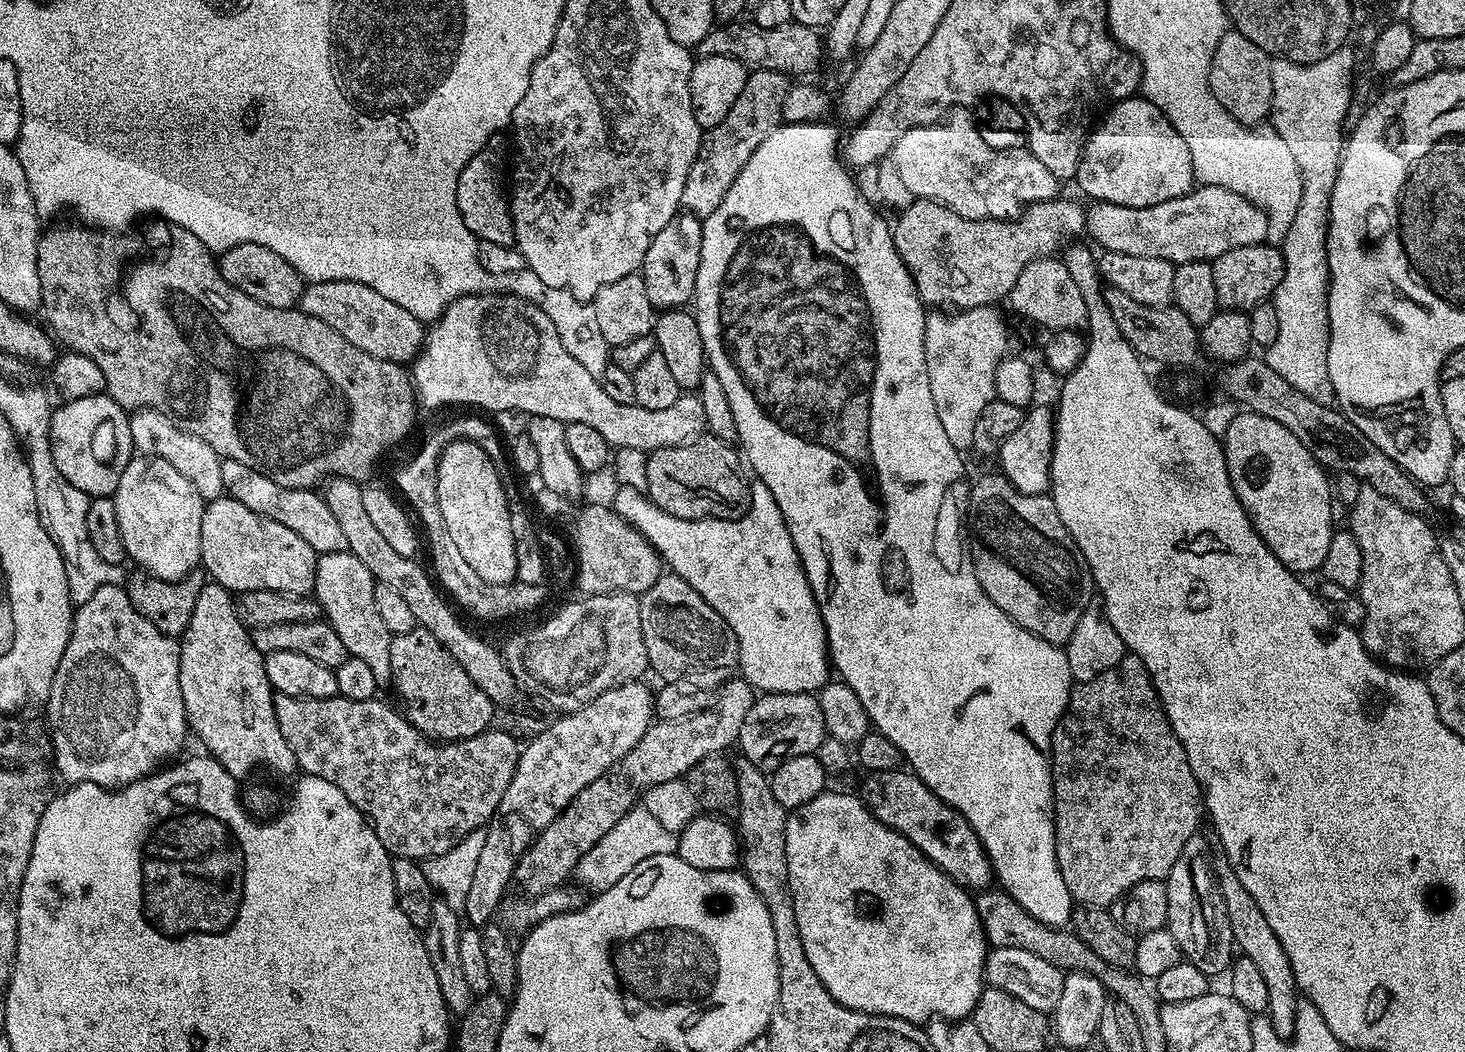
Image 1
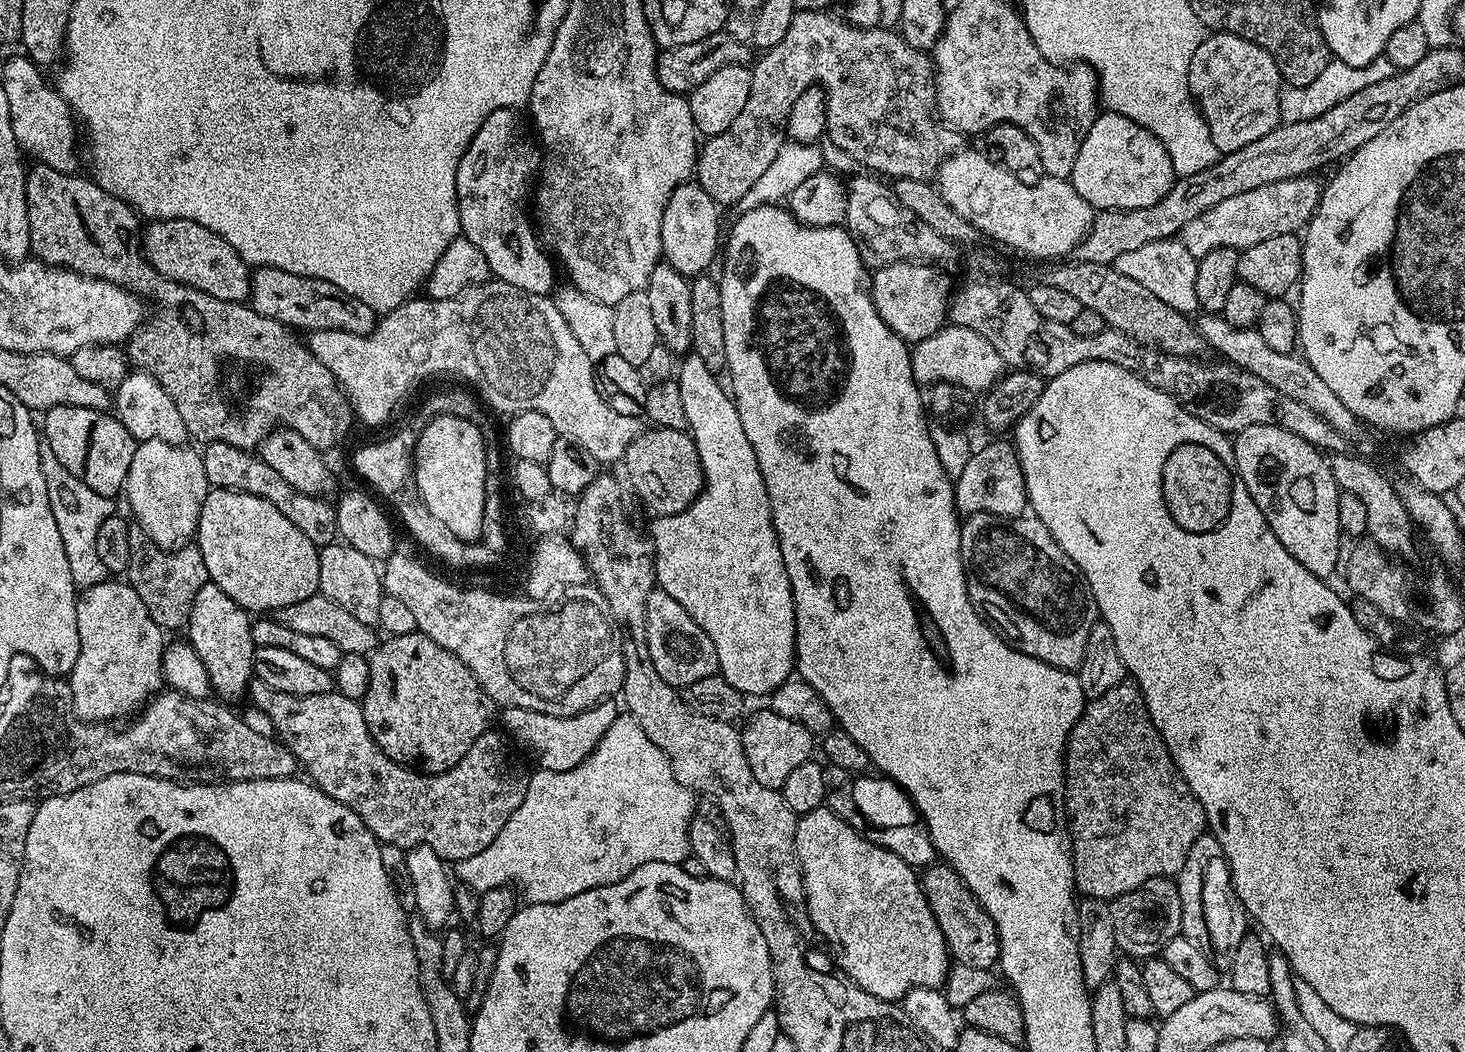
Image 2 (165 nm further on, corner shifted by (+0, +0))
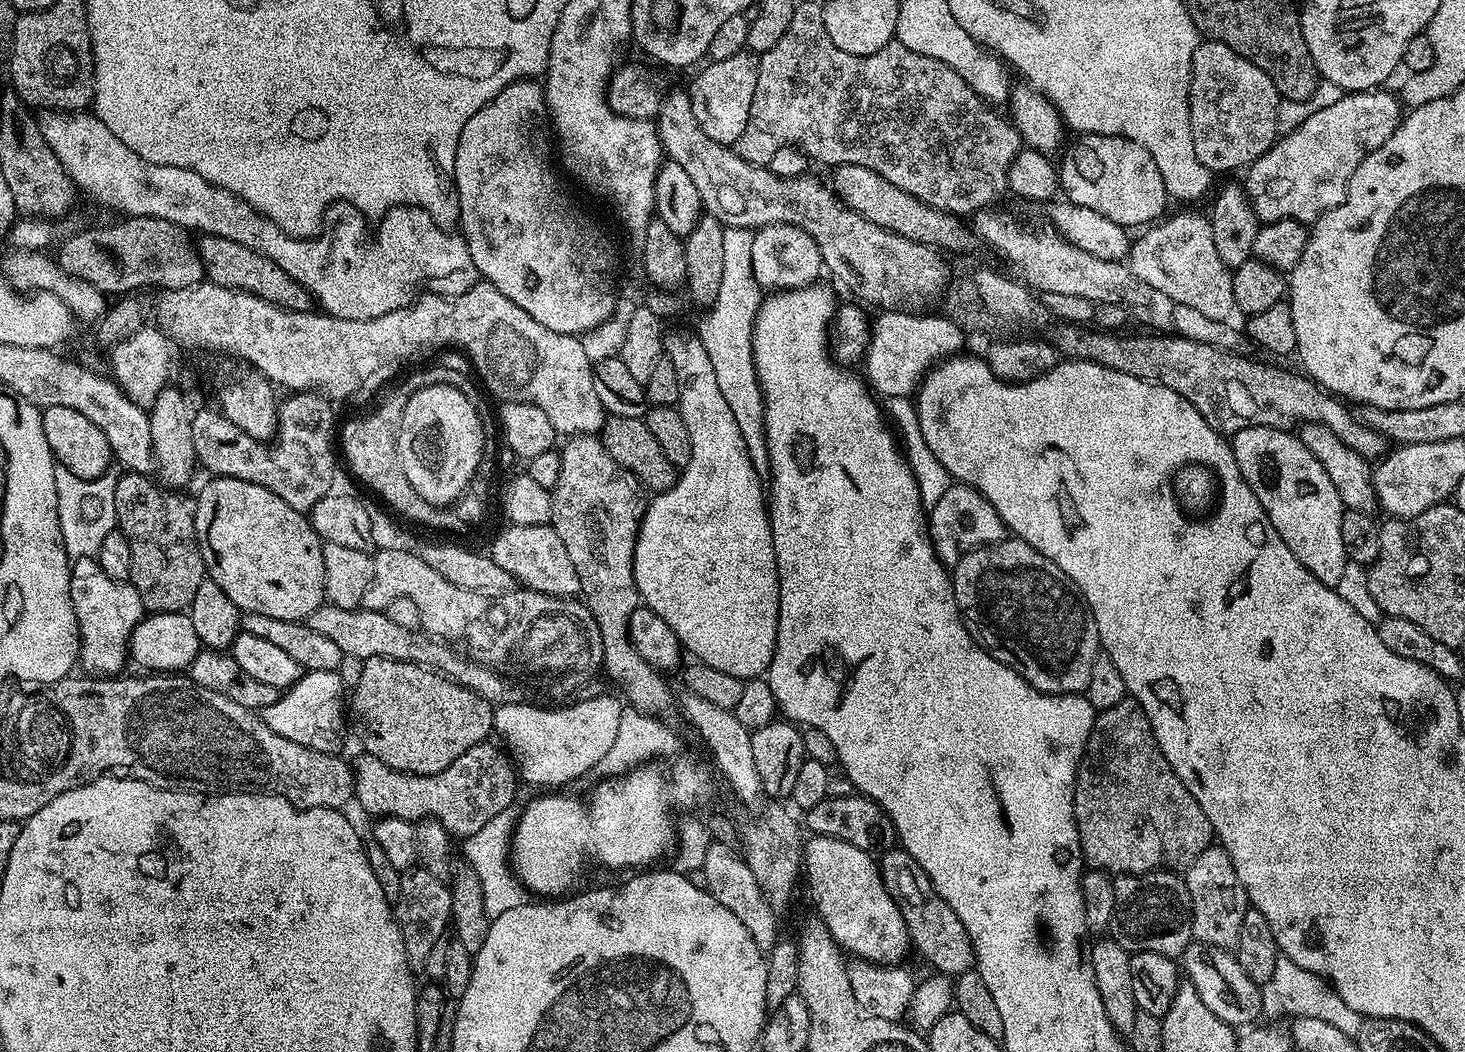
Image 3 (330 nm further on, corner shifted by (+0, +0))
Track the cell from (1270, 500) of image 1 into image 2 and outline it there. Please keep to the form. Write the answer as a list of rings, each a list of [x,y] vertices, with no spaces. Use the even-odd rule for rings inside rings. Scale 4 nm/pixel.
[[[1273,424],[1262,426],[1246,426],[1246,430],[1235,433],[1234,451],[1236,453],[1236,472],[1246,482],[1246,490],[1250,490],[1250,498],[1262,510],[1262,518],[1274,530],[1278,542],[1310,574],[1321,578],[1331,577],[1331,572],[1341,567],[1338,562],[1338,538],[1341,532],[1338,520],[1338,498],[1340,489],[1336,487],[1329,461],[1325,453],[1315,448],[1306,438],[1298,434],[1290,434],[1290,430],[1282,430]]]

